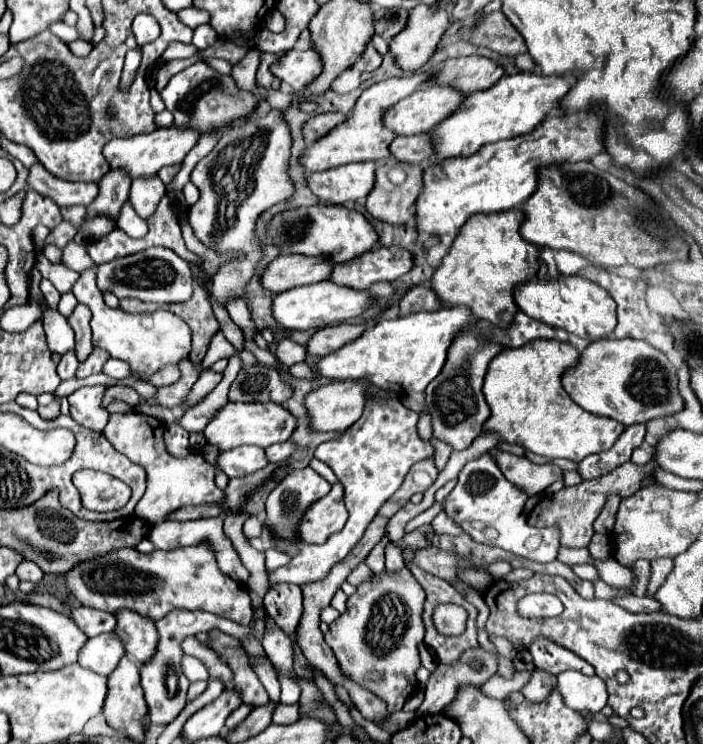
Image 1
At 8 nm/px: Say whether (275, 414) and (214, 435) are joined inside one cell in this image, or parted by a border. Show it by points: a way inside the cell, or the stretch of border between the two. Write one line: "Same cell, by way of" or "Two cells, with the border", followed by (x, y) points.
Same cell, by way of (245, 421)

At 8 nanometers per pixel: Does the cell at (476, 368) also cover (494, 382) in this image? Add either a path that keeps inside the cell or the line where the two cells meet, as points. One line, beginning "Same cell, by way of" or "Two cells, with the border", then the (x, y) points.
Two cells, with the border (455, 451), (468, 449), (484, 434), (484, 424), (491, 416), (491, 408), (487, 405), (482, 386), (489, 363), (503, 349)

